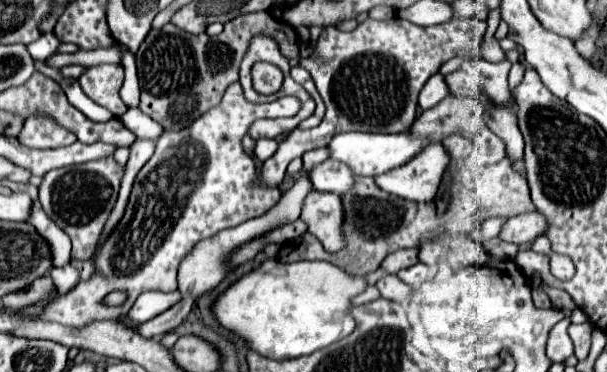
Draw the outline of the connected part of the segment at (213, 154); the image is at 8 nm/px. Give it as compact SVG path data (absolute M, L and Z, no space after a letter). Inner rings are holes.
M233 82L215 108L207 110L203 116L199 116L195 122L191 122L187 128L173 132L165 130L161 138L157 140L155 154L149 158L149 162L139 170L133 190L125 208L125 214L121 216L119 224L109 232L109 236L97 246L93 264L95 274L89 280L83 280L65 296L57 296L53 302L49 302L39 314L37 320L45 322L57 322L71 328L83 328L93 322L103 320L123 320L131 306L135 304L137 296L147 290L161 290L161 292L173 292L177 290L177 270L185 256L191 254L197 242L217 236L225 228L235 228L251 218L263 216L267 210L271 210L279 198L279 188L261 186L255 160L245 154L241 138L249 134L249 128L253 122L263 118L289 118L295 116L301 110L301 100L295 96L277 98L277 102L269 104L249 104L243 96L241 84ZM113 290L125 290L129 294L127 302L119 308L105 308L101 302L103 298Z

